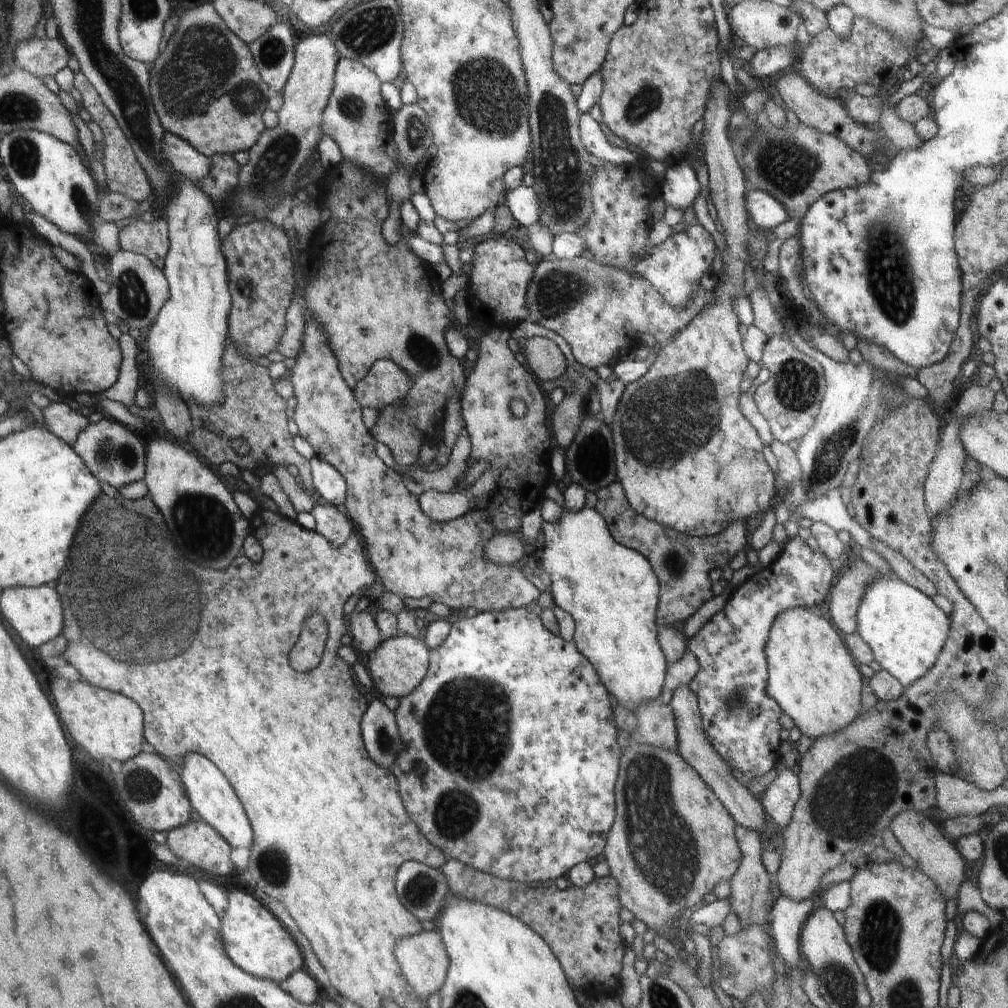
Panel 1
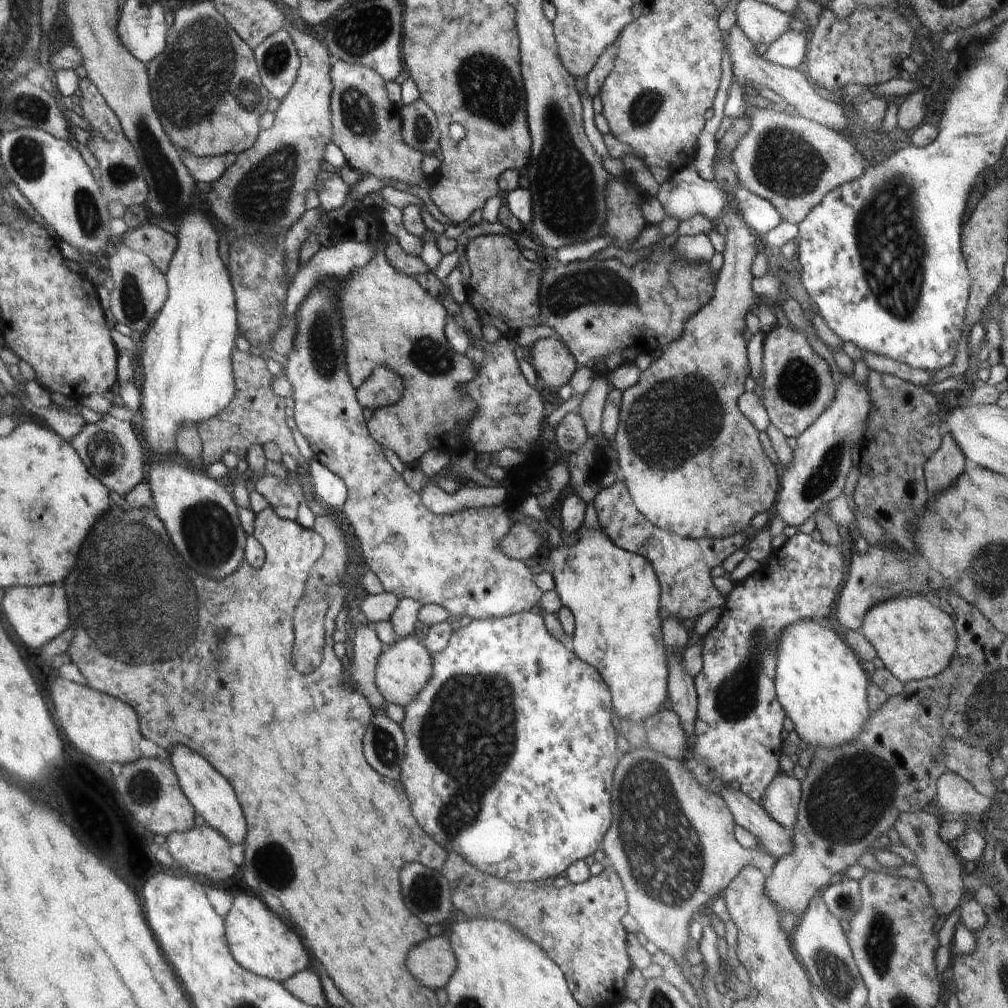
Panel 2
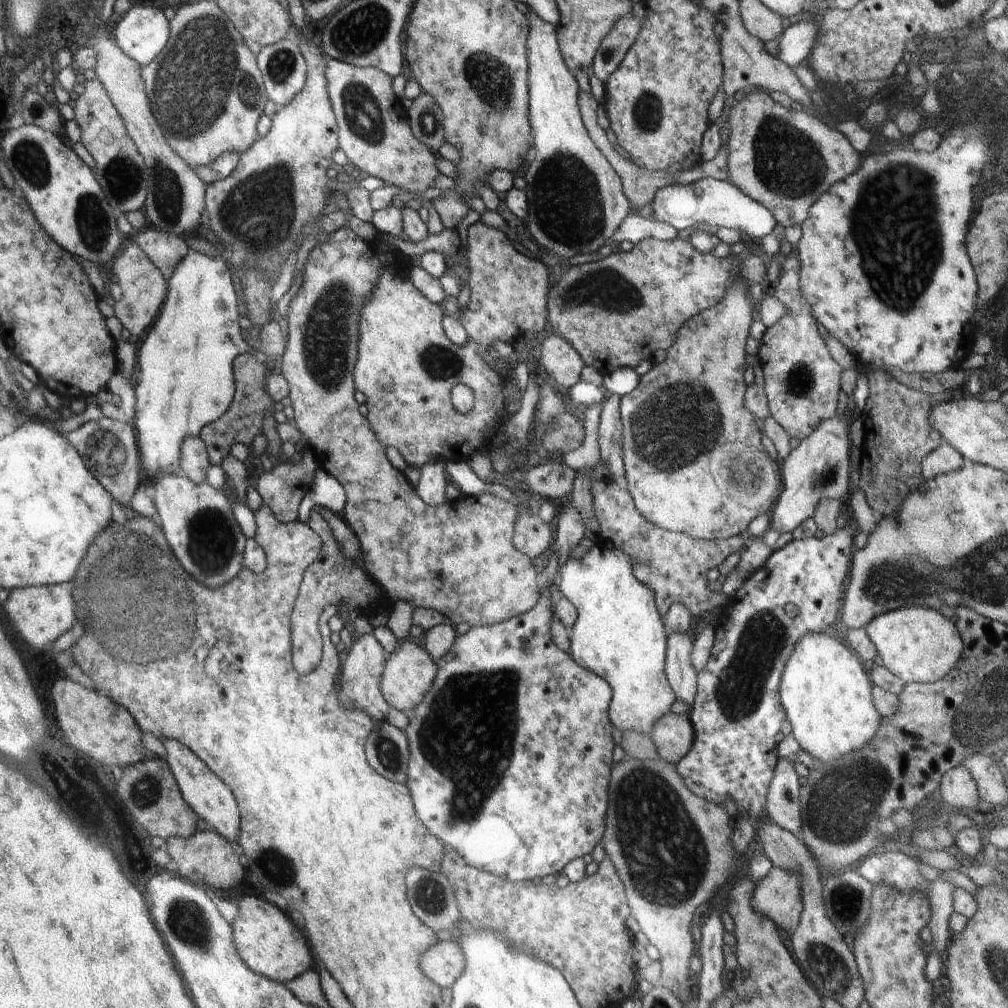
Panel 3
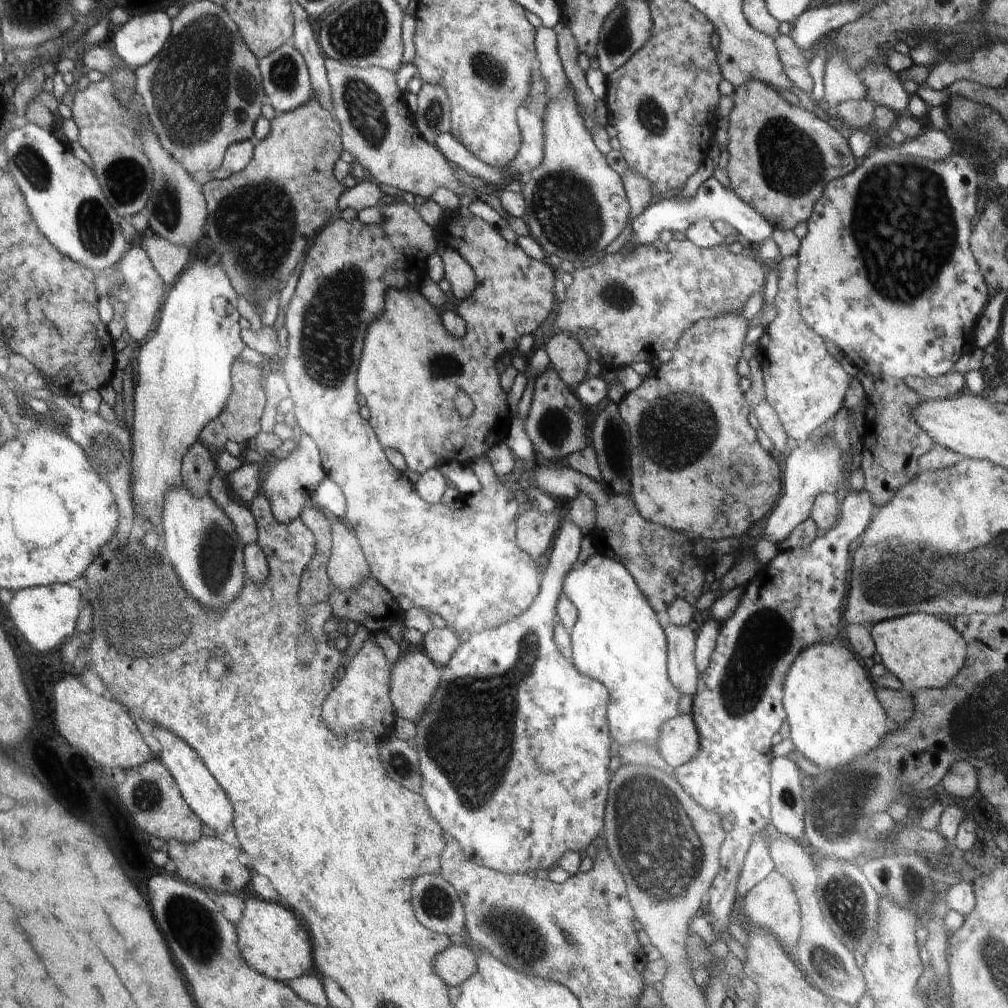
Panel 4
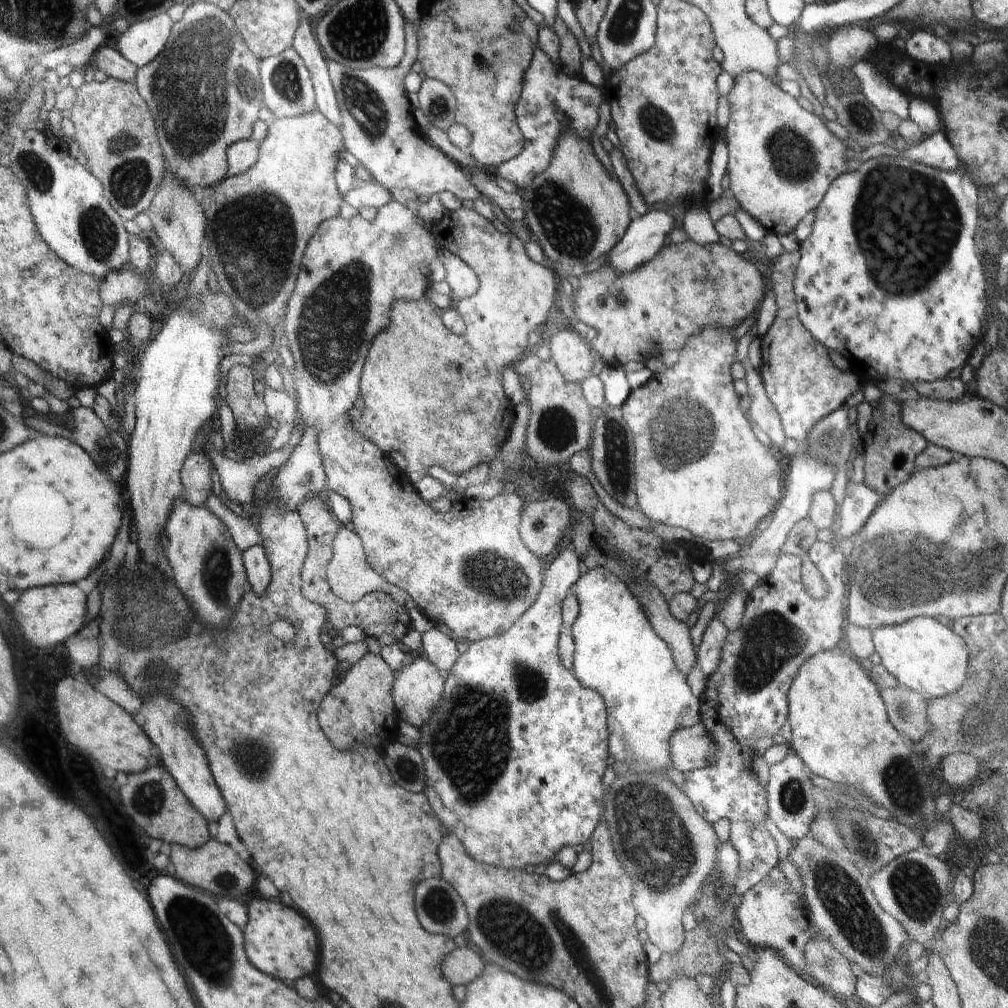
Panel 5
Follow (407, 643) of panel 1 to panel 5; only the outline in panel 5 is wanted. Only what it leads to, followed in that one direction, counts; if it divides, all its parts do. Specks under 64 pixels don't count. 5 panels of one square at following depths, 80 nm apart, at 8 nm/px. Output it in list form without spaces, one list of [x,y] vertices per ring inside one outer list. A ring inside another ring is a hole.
[[[424,656],[403,667],[396,673],[391,690],[399,718],[420,730],[432,716],[444,685],[445,675]]]

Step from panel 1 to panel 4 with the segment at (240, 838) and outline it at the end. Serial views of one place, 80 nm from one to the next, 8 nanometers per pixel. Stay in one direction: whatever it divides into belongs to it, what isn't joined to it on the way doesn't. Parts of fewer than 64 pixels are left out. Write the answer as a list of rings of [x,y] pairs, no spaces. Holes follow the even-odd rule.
[[[154,726],[153,730],[154,738],[161,746],[157,757],[175,777],[175,781],[178,783],[183,797],[188,802],[188,806],[203,819],[208,828],[214,830],[217,836],[221,835],[226,830],[226,826],[232,824],[232,818],[234,818],[232,816],[232,804],[230,804],[228,796],[224,794],[220,784],[214,780],[214,776],[208,772],[208,768],[202,764],[198,754],[184,740],[180,740],[174,732],[170,732],[164,727]]]

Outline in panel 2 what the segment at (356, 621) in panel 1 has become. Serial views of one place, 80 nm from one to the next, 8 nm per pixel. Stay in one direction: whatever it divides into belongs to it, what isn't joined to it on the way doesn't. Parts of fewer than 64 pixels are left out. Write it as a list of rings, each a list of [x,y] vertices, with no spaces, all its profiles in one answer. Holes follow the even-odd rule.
[[[360,624],[356,629],[356,637],[353,639],[354,655],[348,665],[350,679],[356,683],[356,689],[366,697],[367,703],[376,710],[382,710],[388,705],[380,694],[375,683],[375,672],[382,654],[383,646],[376,631],[368,624]]]

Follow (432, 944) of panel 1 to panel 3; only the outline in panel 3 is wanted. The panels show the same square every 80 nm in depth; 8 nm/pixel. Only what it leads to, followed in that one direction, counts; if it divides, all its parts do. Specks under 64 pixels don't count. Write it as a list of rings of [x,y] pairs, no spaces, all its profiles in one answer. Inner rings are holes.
[[[436,942],[420,956],[422,972],[440,988],[450,988],[462,974],[465,958],[461,946],[454,942]]]

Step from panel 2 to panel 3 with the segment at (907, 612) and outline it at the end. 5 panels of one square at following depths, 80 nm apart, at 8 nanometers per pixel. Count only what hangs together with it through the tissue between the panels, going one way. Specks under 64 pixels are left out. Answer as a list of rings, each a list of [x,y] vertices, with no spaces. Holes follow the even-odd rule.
[[[908,607],[877,615],[865,631],[878,648],[882,664],[905,685],[944,680],[963,654],[963,640],[956,625],[928,607]]]

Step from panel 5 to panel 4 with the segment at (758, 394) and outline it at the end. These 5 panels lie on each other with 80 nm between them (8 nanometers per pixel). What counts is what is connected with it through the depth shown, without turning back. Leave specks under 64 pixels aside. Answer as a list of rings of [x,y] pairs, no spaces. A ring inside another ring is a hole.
[[[764,399],[757,405],[753,405],[752,416],[757,428],[764,431],[764,434],[772,440],[775,448],[775,454],[779,458],[788,452],[786,447],[787,434],[783,431],[782,423],[776,414],[776,411]]]

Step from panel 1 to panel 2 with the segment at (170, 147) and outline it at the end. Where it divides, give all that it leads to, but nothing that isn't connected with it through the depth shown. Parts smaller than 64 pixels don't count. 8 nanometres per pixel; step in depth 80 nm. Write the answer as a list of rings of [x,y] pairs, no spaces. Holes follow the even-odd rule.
[[[180,152],[181,159],[191,172],[193,179],[210,185],[215,183],[222,175],[226,174],[227,168],[235,162],[236,154],[227,152],[215,157],[200,158],[191,153]]]

